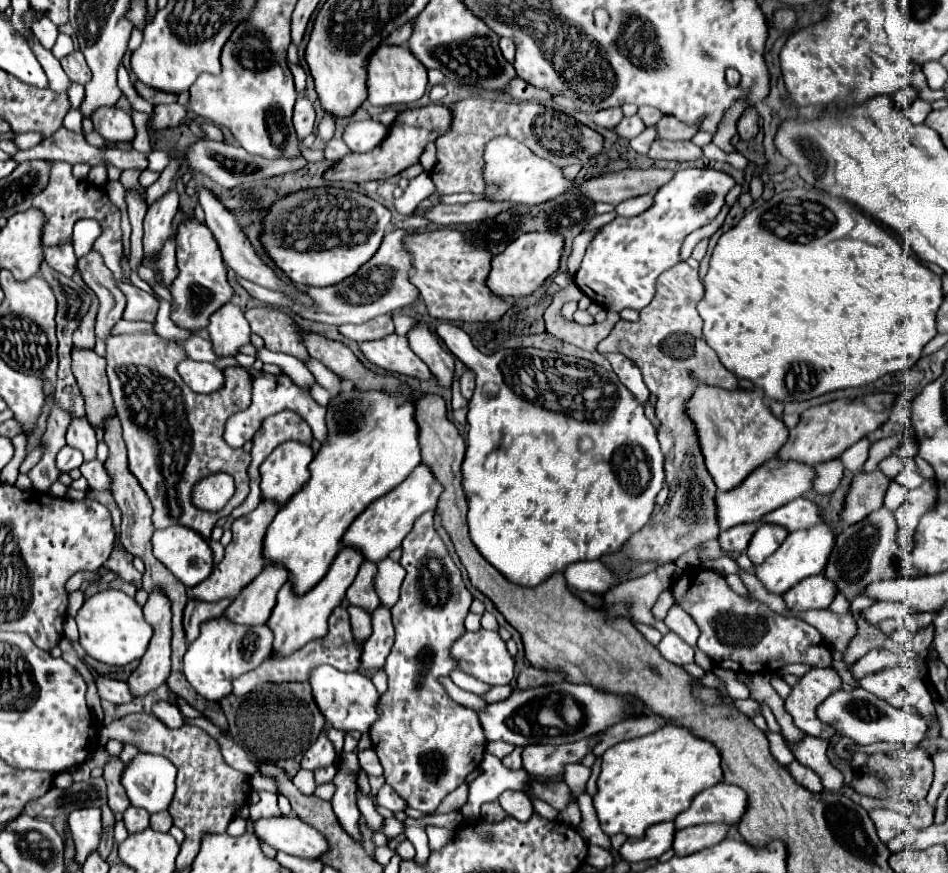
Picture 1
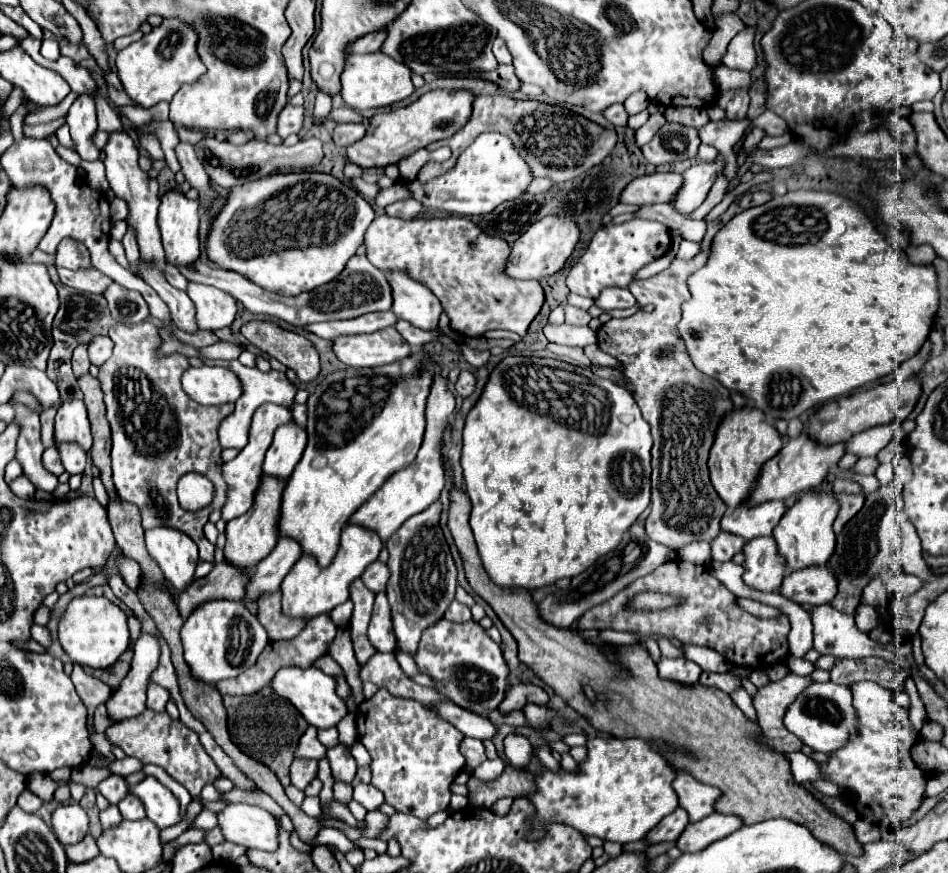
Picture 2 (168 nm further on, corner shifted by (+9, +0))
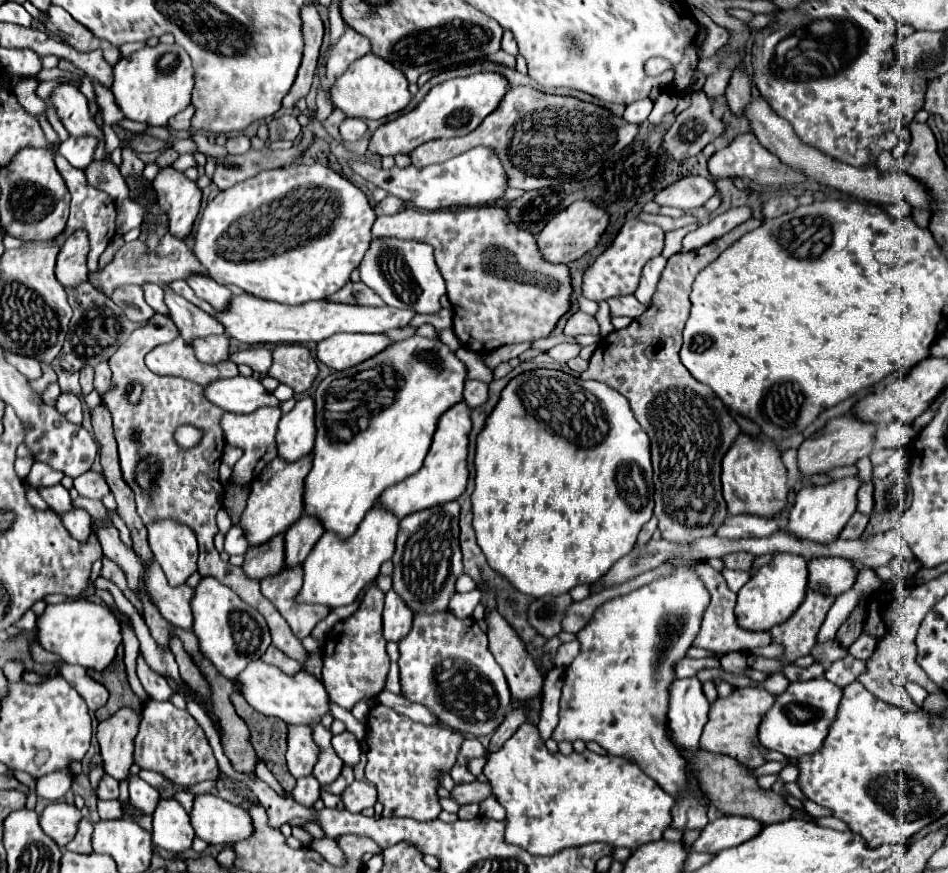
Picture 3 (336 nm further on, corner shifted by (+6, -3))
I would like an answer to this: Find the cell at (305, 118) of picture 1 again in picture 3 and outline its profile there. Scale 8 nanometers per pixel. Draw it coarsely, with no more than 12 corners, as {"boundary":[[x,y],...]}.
{"boundary":[[297,116],[269,122],[269,140],[295,140],[301,134]]}

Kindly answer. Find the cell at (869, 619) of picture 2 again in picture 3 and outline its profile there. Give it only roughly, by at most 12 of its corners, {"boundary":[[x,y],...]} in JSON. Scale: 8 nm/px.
{"boundary":[[861,634],[851,644],[851,656],[867,660],[875,652],[875,638]]}

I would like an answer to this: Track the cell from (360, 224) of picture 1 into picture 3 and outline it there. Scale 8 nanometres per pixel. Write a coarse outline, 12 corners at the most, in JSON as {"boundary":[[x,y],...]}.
{"boundary":[[329,166],[265,170],[203,210],[215,282],[295,306],[349,280],[367,196]]}

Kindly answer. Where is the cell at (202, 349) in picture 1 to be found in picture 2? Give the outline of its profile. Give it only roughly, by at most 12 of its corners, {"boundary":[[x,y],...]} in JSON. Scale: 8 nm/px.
{"boundary":[[220,341],[200,351],[208,359],[238,359],[242,345]]}

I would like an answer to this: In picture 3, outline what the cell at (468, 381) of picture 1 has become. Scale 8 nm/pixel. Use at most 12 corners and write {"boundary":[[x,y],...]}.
{"boundary":[[467,380],[465,402],[475,408],[487,400],[487,384]]}

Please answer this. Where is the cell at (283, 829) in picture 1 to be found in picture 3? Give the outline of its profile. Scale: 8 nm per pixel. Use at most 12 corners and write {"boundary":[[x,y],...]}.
{"boundary":[[195,796],[191,826],[207,844],[251,838],[247,810]]}

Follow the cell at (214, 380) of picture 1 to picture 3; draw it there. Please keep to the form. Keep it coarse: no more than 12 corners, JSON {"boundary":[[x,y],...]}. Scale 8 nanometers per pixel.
{"boundary":[[255,378],[209,382],[203,396],[225,412],[249,414],[279,406]]}

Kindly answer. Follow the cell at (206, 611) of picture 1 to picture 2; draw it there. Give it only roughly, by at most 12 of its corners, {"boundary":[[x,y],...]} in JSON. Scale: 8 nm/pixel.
{"boundary":[[216,563],[178,597],[182,619],[212,599],[242,599],[250,573]]}

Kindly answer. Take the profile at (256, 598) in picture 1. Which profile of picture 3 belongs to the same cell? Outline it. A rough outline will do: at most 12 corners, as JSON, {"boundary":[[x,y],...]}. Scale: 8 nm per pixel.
{"boundary":[[301,516],[285,532],[285,568],[299,566],[323,534]]}

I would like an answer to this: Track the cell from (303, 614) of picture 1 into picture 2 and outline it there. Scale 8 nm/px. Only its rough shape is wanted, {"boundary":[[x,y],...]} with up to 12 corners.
{"boundary":[[362,525],[344,529],[328,567],[302,555],[282,581],[292,617],[330,613],[384,543]]}

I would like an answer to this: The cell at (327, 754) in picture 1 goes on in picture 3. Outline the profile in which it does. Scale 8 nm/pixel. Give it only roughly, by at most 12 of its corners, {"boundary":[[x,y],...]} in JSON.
{"boundary":[[313,774],[299,778],[291,796],[311,808],[319,798],[319,782]]}

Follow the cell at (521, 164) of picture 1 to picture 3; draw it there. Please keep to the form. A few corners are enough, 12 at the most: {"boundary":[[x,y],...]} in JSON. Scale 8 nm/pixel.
{"boundary":[[497,152],[423,170],[355,160],[365,180],[421,210],[491,206],[509,186]]}

